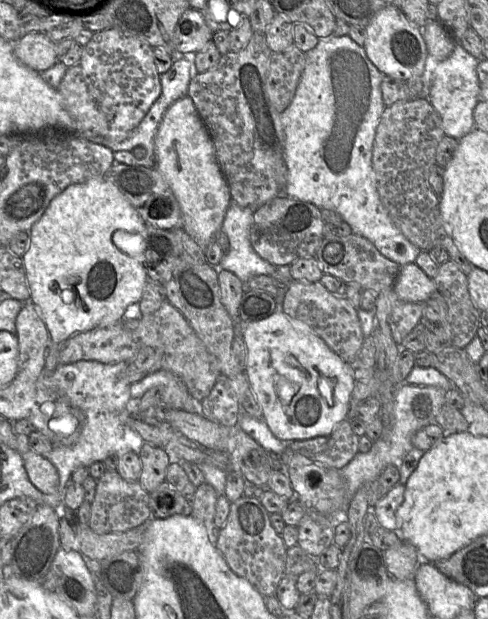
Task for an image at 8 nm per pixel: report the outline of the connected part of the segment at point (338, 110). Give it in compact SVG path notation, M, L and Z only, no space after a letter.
M348 35L319 38L317 45L313 49L304 52L304 55L304 69L302 71L298 86L296 88L296 92L290 104L281 113L281 123L284 131L283 158L287 168L287 181L282 191L282 194L294 199L310 202L319 207L320 209L327 208L338 212L339 214L341 214L344 222L350 225L354 233L370 240L380 251L380 253L383 254L386 258L397 262L400 266L403 266L408 263L414 263L417 256L422 250L412 244L392 221L387 209L383 205L379 196L376 175L372 163L373 145L376 130L383 111L386 107L388 107L384 104L381 92L381 81L383 78L383 74L370 61L363 46L358 45Z

